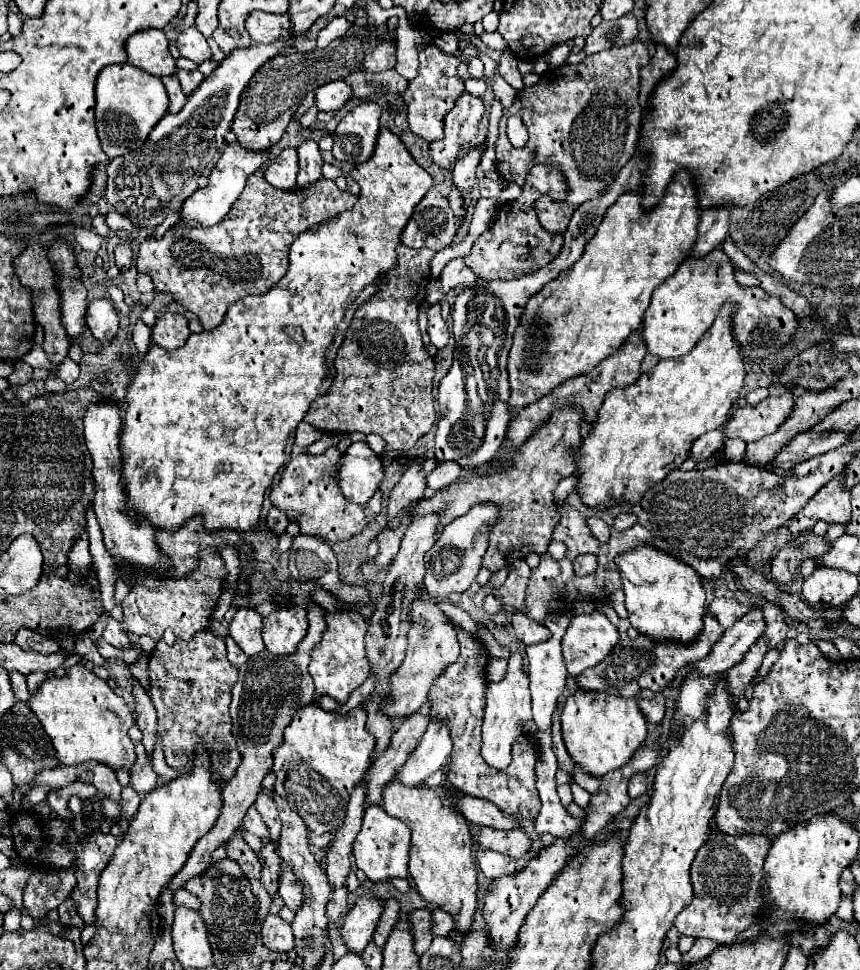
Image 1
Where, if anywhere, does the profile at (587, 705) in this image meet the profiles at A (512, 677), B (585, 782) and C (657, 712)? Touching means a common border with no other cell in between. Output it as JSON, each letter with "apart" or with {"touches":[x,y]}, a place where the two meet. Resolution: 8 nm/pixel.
{"A":"apart","B":{"touches":[586,772]},"C":{"touches":[641,711]}}

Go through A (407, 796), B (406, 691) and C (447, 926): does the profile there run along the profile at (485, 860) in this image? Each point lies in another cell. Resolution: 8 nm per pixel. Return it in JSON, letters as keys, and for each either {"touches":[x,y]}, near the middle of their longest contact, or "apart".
{"A":{"touches":[474,860]},"B":"apart","C":"apart"}

